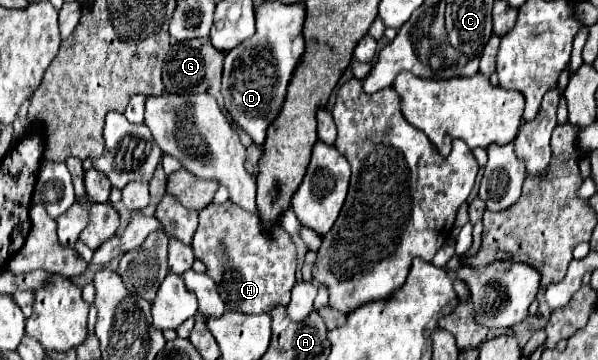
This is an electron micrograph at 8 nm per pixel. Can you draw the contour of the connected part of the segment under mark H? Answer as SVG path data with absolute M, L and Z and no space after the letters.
M232 202L210 204L200 212L200 224L192 240L192 248L198 260L204 262L206 274L216 282L220 298L224 300L228 310L240 314L268 314L274 306L288 306L290 290L294 286L296 272L296 250L290 236L282 230L282 226L272 228L272 236L264 236L260 232L258 212L250 214Z

